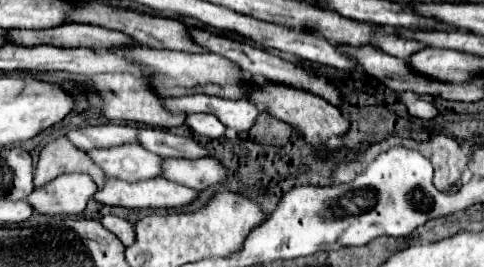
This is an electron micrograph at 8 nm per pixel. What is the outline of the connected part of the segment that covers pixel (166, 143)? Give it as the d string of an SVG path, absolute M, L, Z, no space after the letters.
M141 128L139 142L143 148L163 158L207 158L209 150L201 146L193 136L177 136L163 128Z

